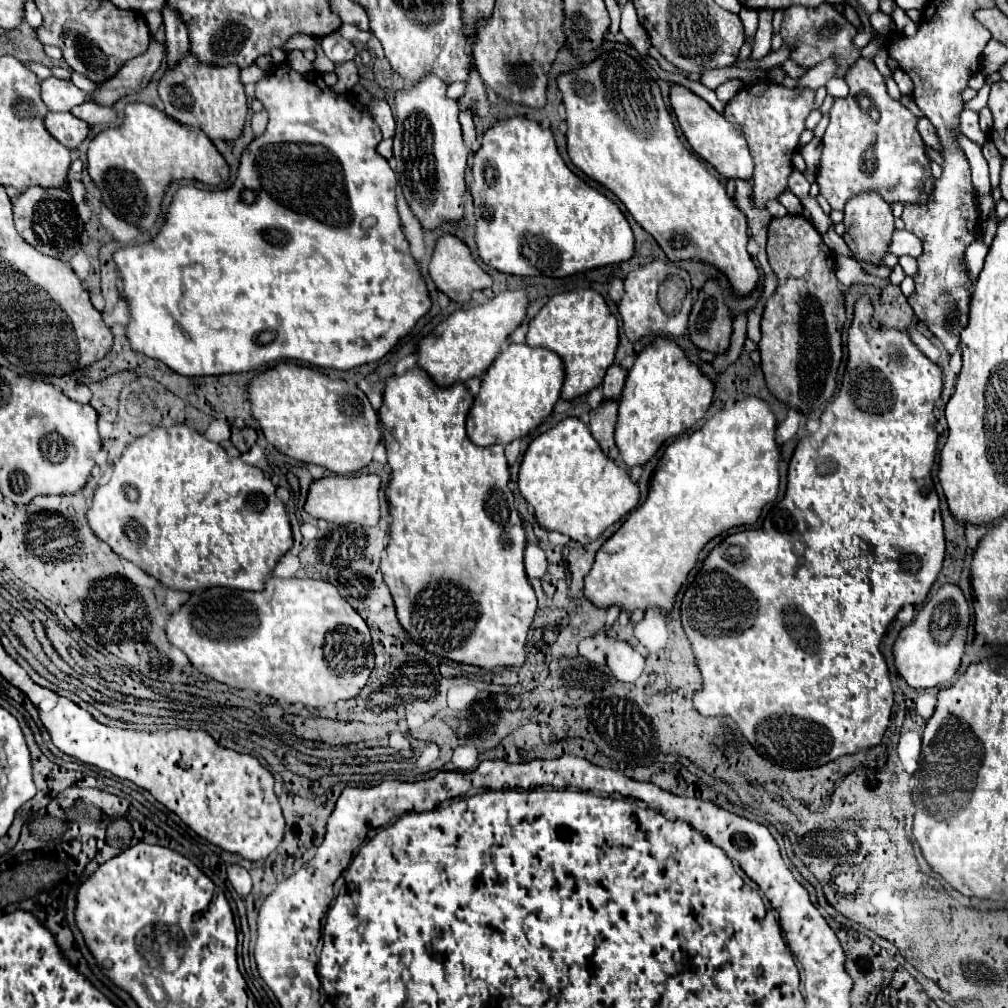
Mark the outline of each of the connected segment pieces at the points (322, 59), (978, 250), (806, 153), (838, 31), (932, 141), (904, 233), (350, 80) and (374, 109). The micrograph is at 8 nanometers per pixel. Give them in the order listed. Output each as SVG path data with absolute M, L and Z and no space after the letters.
M317 44L316 46L316 54L318 54L318 58L316 58L316 62L314 62L314 68L316 68L316 70L320 70L320 72L332 72L332 70L334 70L334 66L332 66L332 62L322 54L320 44Z
M976 240L974 244L970 244L968 252L964 254L964 262L966 262L966 268L970 270L972 278L976 278L980 274L986 254L988 254L988 244L984 240Z
M812 140L806 146L802 146L800 148L800 154L806 160L808 170L812 174L816 174L818 172L818 166L820 166L820 156L822 156L822 144L820 144L820 140Z
M828 2L810 8L810 6L792 6L784 12L784 22L782 22L782 38L786 44L794 46L794 54L792 60L796 60L798 64L812 68L814 64L826 60L826 58L836 58L836 62L840 64L842 56L848 56L852 50L852 62L860 56L860 50L856 50L852 46L852 40L856 36L856 28Z
M922 116L922 118L918 118L916 128L918 128L918 132L922 134L924 144L932 146L934 150L940 150L940 142L936 140L936 130L934 130L934 126L930 124L930 120L928 120L928 118L924 118L924 116Z
M894 230L892 234L892 240L888 244L888 252L894 254L894 256L912 256L912 258L918 258L922 254L922 244L920 240L908 232L908 230Z
M348 62L348 64L340 64L335 67L335 73L338 74L338 82L336 86L332 86L332 90L336 94L346 94L354 88L354 84L358 82L358 72L356 72L356 64Z
M374 98L370 104L366 104L366 108L370 110L374 122L380 126L382 136L390 138L394 134L394 114L390 110L390 106L386 104L384 98Z

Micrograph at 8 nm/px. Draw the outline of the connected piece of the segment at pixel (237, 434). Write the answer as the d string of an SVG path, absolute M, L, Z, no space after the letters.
M232 426L232 444L240 450L240 452L248 452L254 444L256 444L256 430L252 428L236 428Z

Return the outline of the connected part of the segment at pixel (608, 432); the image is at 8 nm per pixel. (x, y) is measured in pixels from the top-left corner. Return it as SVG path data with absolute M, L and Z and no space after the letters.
M604 400L598 408L590 410L590 430L592 436L598 440L602 450L618 460L620 452L614 442L614 426L616 426L616 414L618 414L618 400Z

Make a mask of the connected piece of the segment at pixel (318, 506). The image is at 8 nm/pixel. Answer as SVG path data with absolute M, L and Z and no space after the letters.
M360 474L360 476L326 476L314 480L308 492L308 500L304 510L312 518L324 518L336 524L360 524L360 526L376 526L380 520L380 504L378 504L380 476L376 474Z

